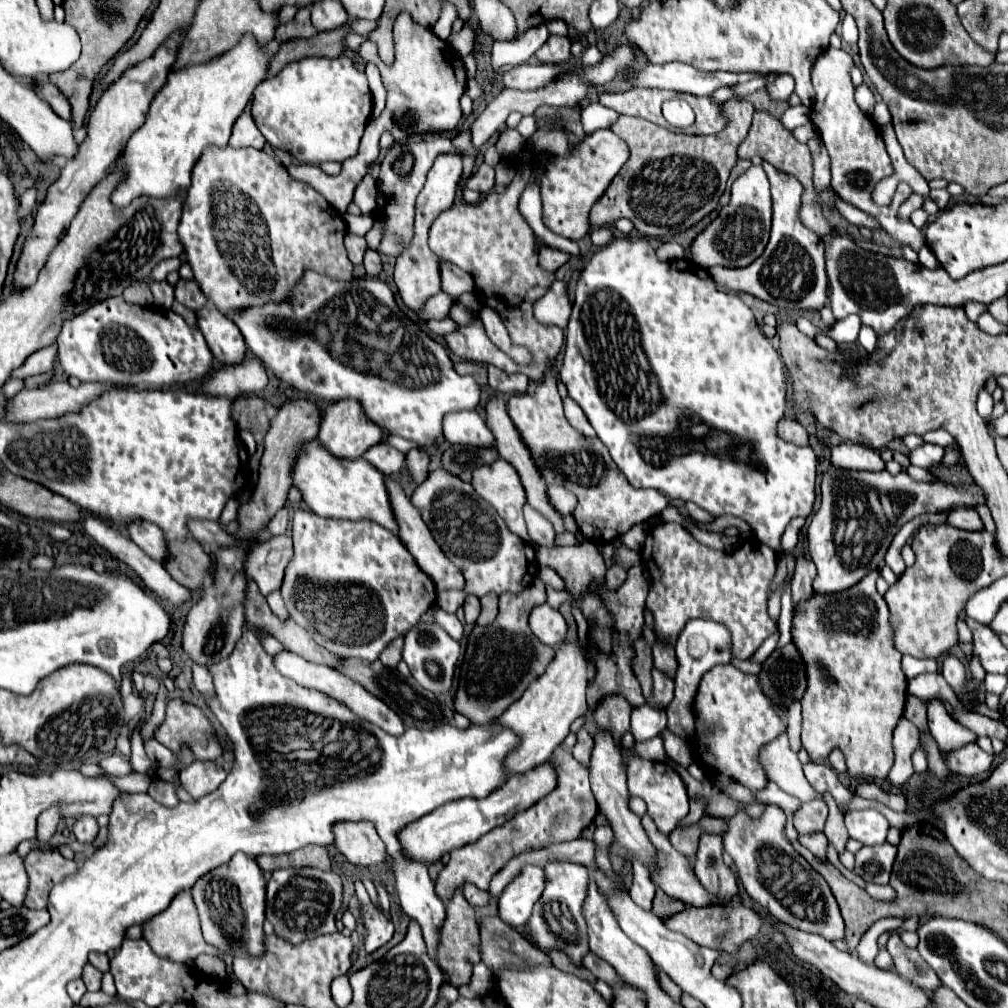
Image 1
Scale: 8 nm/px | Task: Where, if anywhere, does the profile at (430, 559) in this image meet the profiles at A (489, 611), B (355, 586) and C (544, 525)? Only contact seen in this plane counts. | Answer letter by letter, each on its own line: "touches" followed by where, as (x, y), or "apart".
A: apart
B: touches (417, 563)
C: apart

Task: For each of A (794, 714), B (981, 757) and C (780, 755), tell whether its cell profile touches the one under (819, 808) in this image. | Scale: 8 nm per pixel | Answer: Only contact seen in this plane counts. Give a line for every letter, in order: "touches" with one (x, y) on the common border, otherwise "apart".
A: apart
B: apart
C: touches (812, 800)

